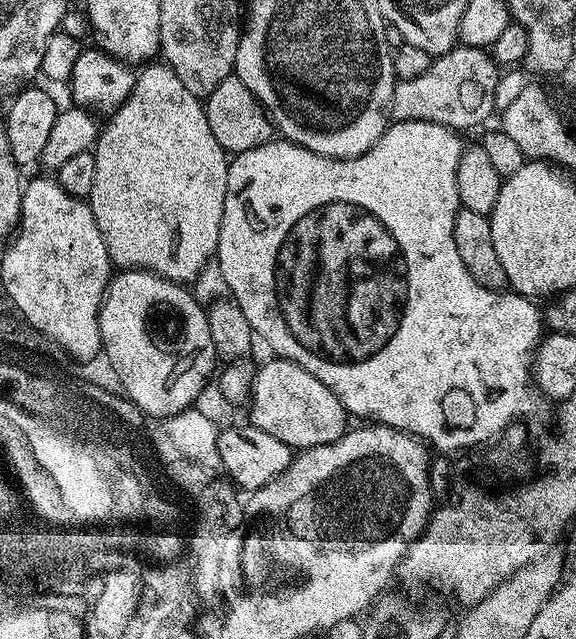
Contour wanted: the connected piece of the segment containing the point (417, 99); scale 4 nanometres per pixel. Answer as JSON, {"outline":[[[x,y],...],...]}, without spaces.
{"outline":[[[458,44],[451,52],[432,58],[427,71],[423,71],[423,75],[398,80],[393,88],[393,98],[387,113],[393,121],[434,121],[458,131],[473,129],[476,125],[483,124],[492,113],[495,113],[497,109],[495,87],[500,78],[501,73],[497,62],[484,48],[476,49],[473,46]]]}

